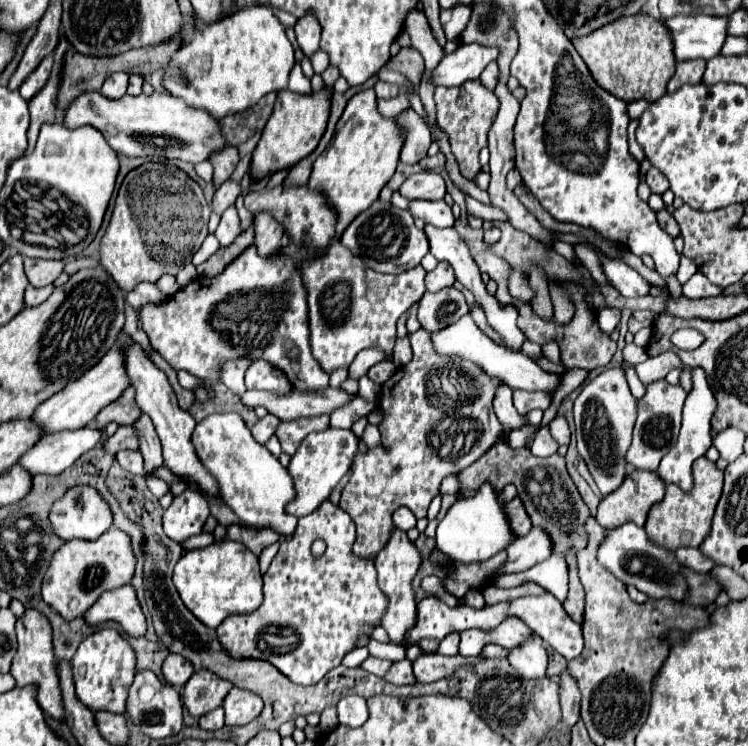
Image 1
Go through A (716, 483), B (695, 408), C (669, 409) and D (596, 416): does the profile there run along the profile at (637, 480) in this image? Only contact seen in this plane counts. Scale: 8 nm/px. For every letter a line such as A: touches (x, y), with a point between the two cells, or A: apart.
A: touches (655, 504)
B: touches (660, 478)
C: touches (645, 470)
D: touches (617, 487)

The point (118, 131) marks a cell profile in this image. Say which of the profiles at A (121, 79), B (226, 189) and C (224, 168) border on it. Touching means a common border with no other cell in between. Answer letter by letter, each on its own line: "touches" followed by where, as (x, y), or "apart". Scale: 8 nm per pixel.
A: touches (111, 97)
B: apart
C: touches (217, 150)

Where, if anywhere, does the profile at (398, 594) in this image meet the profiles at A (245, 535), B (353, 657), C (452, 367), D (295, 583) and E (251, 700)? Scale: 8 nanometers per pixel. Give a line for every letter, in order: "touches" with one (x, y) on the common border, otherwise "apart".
A: apart
B: apart
C: touches (384, 544)
D: touches (381, 590)
E: apart

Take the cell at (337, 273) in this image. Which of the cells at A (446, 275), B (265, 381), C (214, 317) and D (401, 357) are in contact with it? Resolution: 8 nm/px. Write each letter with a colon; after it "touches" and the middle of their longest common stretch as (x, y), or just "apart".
A: touches (424, 282)
B: apart
C: touches (307, 316)
D: touches (394, 347)

